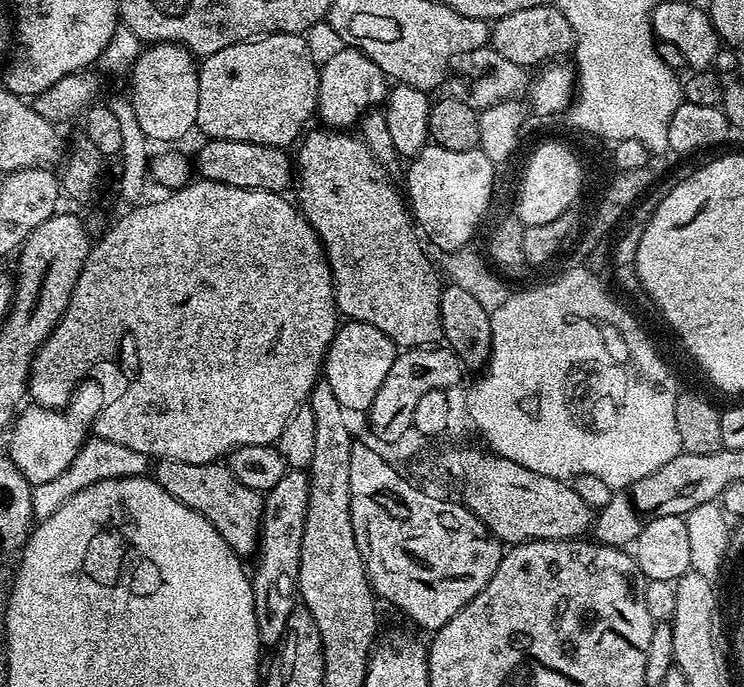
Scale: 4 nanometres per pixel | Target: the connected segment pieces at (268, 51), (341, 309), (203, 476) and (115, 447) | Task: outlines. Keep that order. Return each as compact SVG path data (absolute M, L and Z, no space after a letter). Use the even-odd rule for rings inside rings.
M275 32L255 40L243 40L240 44L226 46L226 50L218 50L218 54L203 57L198 64L198 118L196 119L196 128L199 131L204 131L203 135L209 140L241 140L242 142L254 142L255 144L265 144L283 149L287 149L288 144L293 143L292 145L295 145L301 139L305 129L309 127L309 125L307 126L308 119L317 115L316 103L318 102L318 82L320 81L318 60L312 57L312 48L304 39L303 35L295 32Z
M324 126L311 132L299 141L300 153L294 156L294 176L298 181L295 199L300 212L324 245L324 257L328 259L336 291L337 313L348 320L378 326L378 330L382 330L382 334L386 334L386 338L396 343L400 350L439 345L444 335L440 317L442 281L425 245L420 245L421 233L410 215L401 189L399 192L388 181L391 180L389 173L376 161L368 143L359 135L351 136L351 131L329 130Z
M157 460L154 464L154 478L170 494L170 498L178 498L182 506L190 506L222 538L232 547L237 556L251 557L257 551L260 543L260 519L264 517L264 496L250 490L250 486L242 486L234 478L227 463L213 462L210 464L195 464L194 462L174 462L173 460Z
M92 434L85 440L82 450L70 466L52 478L50 482L35 484L31 492L31 508L35 519L41 520L54 514L62 502L66 502L73 497L78 490L85 489L86 486L93 485L94 482L108 481L110 478L143 476L150 468L149 457L139 454L128 446L121 446L118 442L111 442L101 436Z

